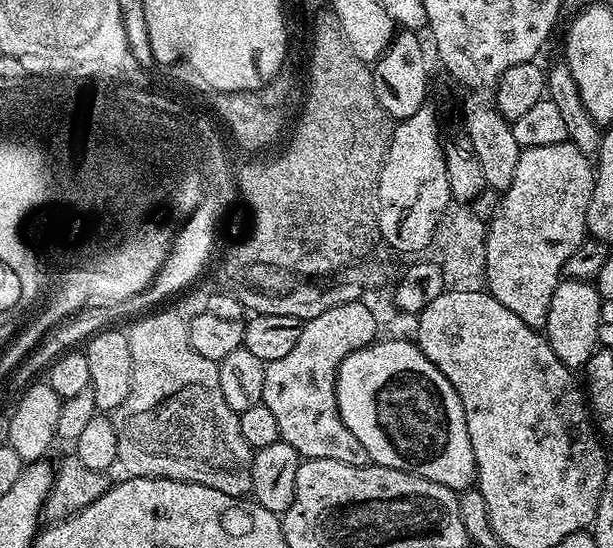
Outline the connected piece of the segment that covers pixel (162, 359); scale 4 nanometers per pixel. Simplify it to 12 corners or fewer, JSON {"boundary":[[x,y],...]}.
{"boundary":[[175,311],[126,332],[118,466],[250,496],[253,448]]}

